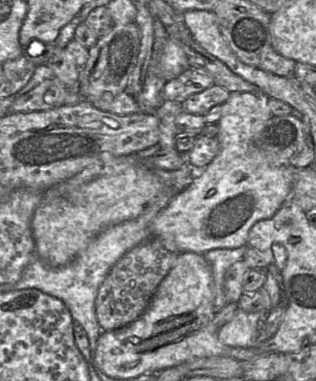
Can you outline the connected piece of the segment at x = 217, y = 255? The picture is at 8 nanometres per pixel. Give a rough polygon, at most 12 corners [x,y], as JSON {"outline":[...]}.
{"outline":[[245,245],[203,254],[213,272],[214,315],[227,304],[225,273],[243,259]]}

